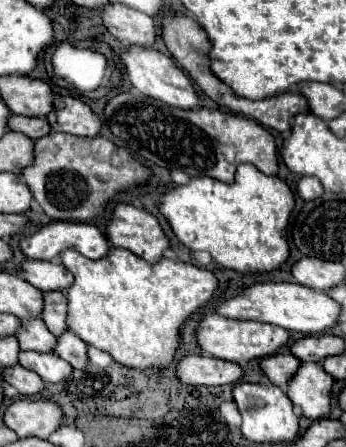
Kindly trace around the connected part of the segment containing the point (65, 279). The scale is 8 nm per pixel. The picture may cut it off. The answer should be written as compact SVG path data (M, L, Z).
M25 260L19 268L21 278L33 284L35 288L47 290L63 290L73 282L73 276L65 266L53 264L47 260Z

